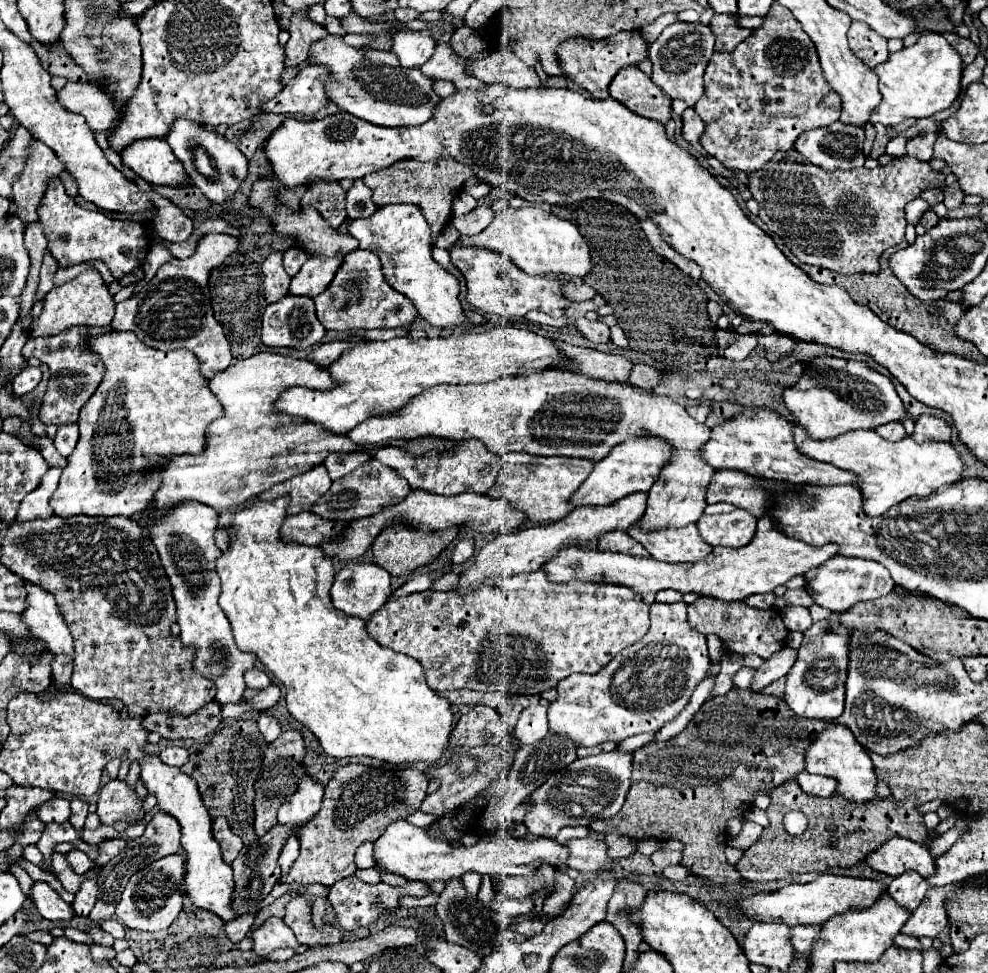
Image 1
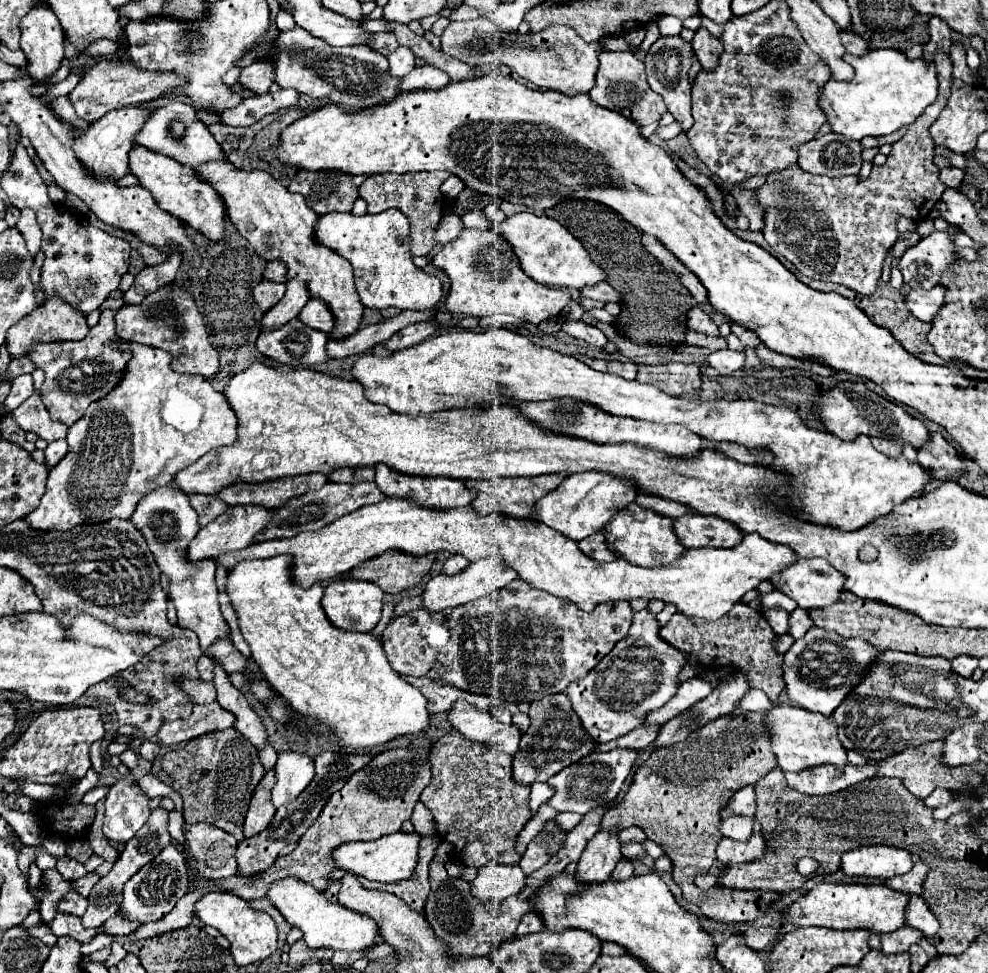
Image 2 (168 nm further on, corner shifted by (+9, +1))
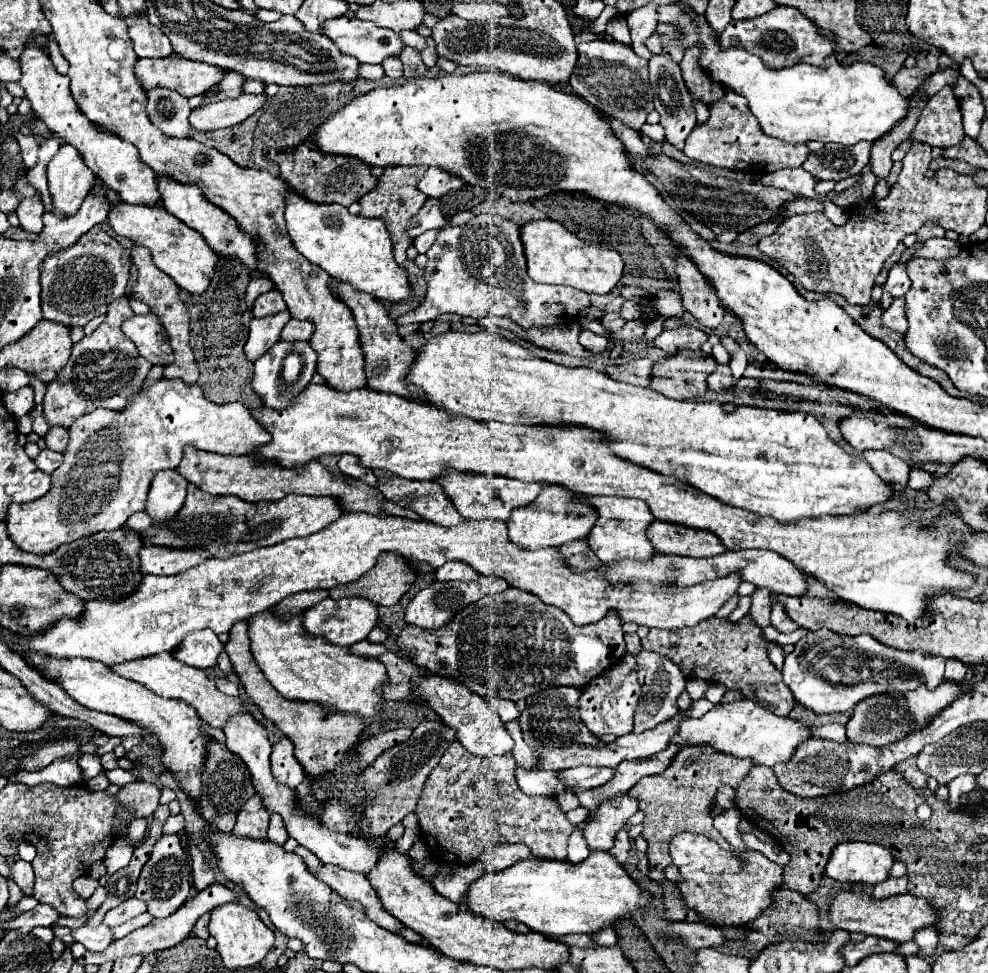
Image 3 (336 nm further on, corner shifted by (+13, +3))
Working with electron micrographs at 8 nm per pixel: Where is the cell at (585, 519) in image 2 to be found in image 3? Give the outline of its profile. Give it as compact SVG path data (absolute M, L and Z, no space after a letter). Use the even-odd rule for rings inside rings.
M542 485L542 493L536 501L516 509L508 519L508 537L512 543L524 549L540 549L540 547L560 547L574 539L586 539L590 529L596 525L596 509L588 503L576 499L576 493L566 489L564 485Z

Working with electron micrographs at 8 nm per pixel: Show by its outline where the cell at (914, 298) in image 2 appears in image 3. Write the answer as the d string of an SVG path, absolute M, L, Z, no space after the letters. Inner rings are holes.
M896 297L888 309L882 313L884 327L892 327L900 333L906 333L908 329L908 319L906 319L906 301L904 297Z

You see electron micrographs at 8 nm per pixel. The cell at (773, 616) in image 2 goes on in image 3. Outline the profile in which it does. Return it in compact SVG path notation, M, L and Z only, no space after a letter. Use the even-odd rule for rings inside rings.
M756 589L752 595L752 607L750 607L750 615L754 617L754 621L764 629L770 625L770 591L768 589Z

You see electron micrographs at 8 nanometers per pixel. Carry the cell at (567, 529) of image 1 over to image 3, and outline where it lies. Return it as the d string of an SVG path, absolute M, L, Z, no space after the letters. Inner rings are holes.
M480 575L476 581L468 581L468 583L460 583L460 581L440 583L440 581L434 581L426 589L418 591L416 597L410 601L410 605L406 607L406 623L418 625L422 629L438 629L440 625L450 621L452 615L456 615L456 611L460 611L464 605L468 605L472 601L478 601L484 595L502 593L506 587L508 587L508 583L502 577L492 577L492 575Z

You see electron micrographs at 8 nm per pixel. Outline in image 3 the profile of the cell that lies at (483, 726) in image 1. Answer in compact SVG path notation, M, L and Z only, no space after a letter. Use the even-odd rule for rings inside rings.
M458 741L450 743L448 751L442 755L436 769L430 773L418 799L416 815L424 839L434 849L432 853L436 857L442 857L444 863L456 865L476 861L484 853L484 849L504 843L524 843L532 849L534 857L564 861L568 839L574 831L574 825L566 821L554 797L530 797L520 791L514 775L514 757L474 757Z

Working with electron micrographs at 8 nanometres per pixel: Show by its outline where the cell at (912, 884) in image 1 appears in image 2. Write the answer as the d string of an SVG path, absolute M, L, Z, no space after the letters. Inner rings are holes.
M908 895L906 925L918 929L926 939L932 939L936 935L936 931L938 931L938 919L926 907L924 899L918 897L918 895Z

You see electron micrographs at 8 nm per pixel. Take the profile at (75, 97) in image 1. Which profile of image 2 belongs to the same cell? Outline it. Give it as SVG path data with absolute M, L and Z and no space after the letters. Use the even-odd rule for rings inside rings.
M102 59L94 67L86 69L84 77L76 85L76 89L68 95L78 117L94 123L100 117L104 117L112 109L122 109L126 105L138 105L138 103L148 103L154 101L172 89L188 83L188 79L176 75L176 73L164 73L164 71L146 71L138 69L132 61L118 61L118 59Z

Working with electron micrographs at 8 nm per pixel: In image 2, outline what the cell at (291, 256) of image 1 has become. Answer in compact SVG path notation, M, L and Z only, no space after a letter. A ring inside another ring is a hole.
M270 261L264 271L264 279L274 281L274 283L286 283L286 267L284 263L274 263Z

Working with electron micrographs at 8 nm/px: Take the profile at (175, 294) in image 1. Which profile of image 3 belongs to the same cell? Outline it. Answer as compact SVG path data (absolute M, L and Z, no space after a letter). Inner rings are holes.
M154 313L146 315L132 315L122 323L122 333L134 341L136 349L144 359L148 359L154 365L170 365L174 359L170 339Z

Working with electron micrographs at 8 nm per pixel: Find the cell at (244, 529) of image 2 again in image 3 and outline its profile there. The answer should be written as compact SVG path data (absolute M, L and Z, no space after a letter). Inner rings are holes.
M142 547L140 569L152 575L176 575L208 559L206 549L176 549L176 547Z

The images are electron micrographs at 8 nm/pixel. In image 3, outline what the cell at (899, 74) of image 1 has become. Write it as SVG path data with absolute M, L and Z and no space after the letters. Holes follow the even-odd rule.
M698 13L692 15L694 21L684 17L676 23L686 35L684 49L696 43L704 45L700 55L704 69L708 69L712 79L748 99L748 105L766 135L788 143L806 143L806 139L814 139L820 143L854 145L858 141L880 139L908 111L910 99L886 79L878 65L864 61L842 65L838 55L832 53L826 59L826 67L800 63L788 69L772 71L766 69L756 55L750 55L744 49L722 49L718 45L718 35L710 29L706 19Z

